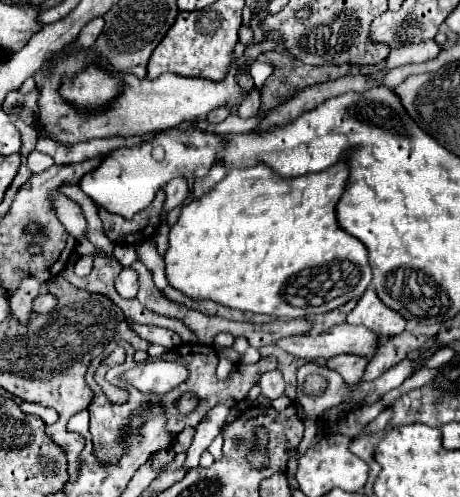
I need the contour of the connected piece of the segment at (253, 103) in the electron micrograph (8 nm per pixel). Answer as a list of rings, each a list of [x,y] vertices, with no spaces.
[[[252,89],[246,97],[246,101],[242,101],[242,105],[238,107],[238,115],[242,119],[254,117],[258,113],[258,105],[260,105],[260,89]]]

